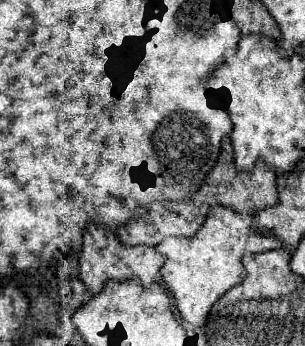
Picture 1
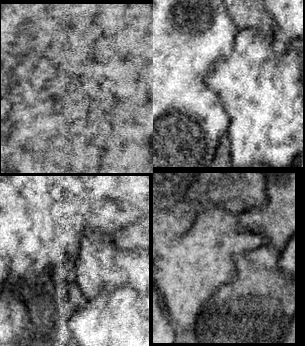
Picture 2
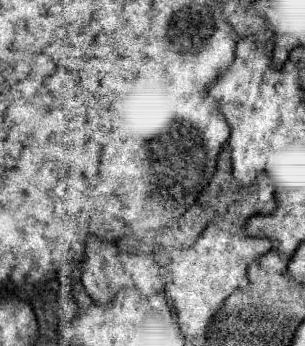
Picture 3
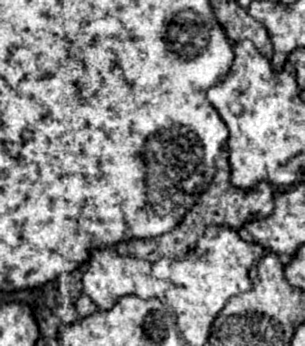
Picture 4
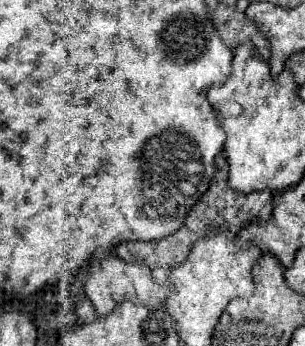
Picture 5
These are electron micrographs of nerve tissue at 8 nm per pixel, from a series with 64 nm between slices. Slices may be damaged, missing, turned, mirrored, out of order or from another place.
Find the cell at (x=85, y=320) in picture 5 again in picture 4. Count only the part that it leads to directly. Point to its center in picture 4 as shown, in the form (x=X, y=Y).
(x=86, y=307)

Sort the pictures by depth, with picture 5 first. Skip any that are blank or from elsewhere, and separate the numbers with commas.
5, 4, 3, 2, 1

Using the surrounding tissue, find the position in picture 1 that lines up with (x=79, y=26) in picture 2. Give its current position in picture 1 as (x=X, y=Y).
(x=78, y=22)

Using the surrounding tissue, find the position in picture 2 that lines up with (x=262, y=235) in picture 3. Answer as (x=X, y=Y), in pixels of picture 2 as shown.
(x=252, y=232)

